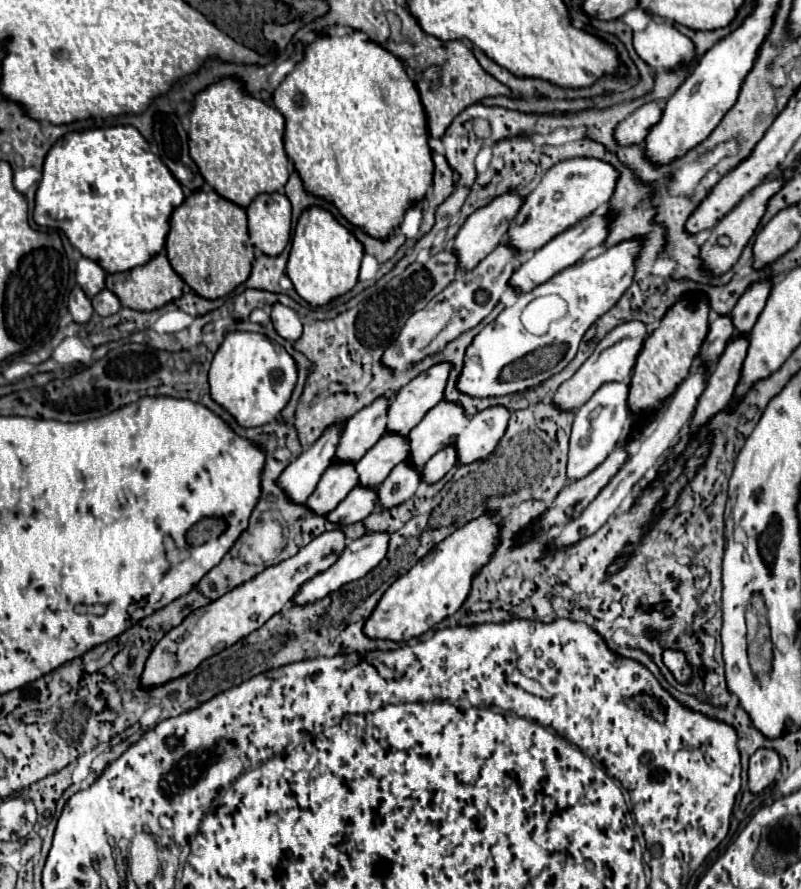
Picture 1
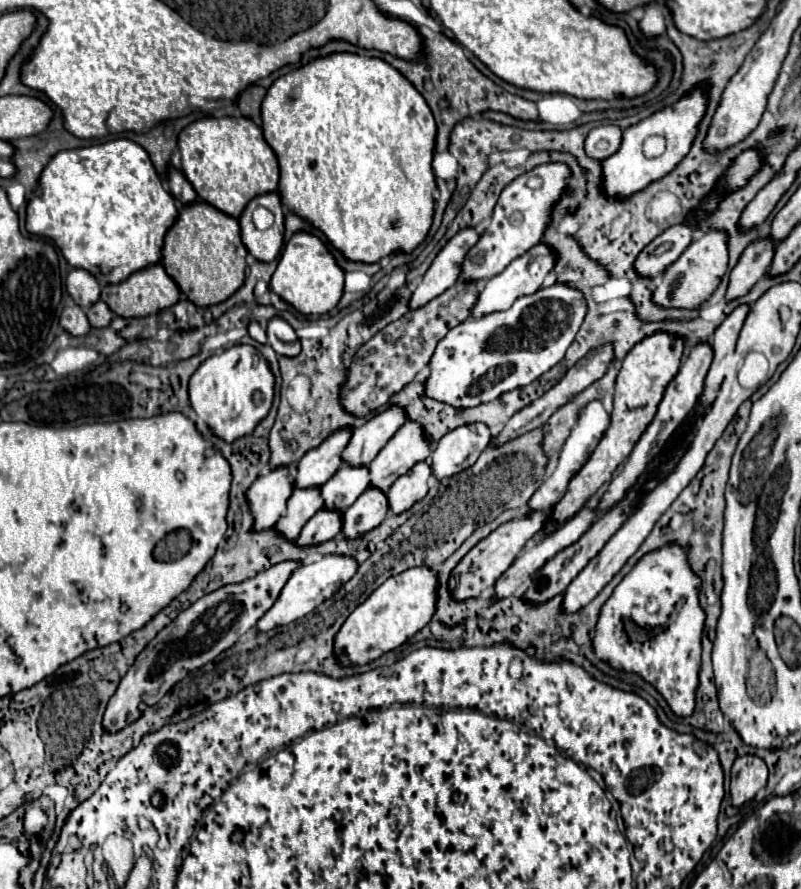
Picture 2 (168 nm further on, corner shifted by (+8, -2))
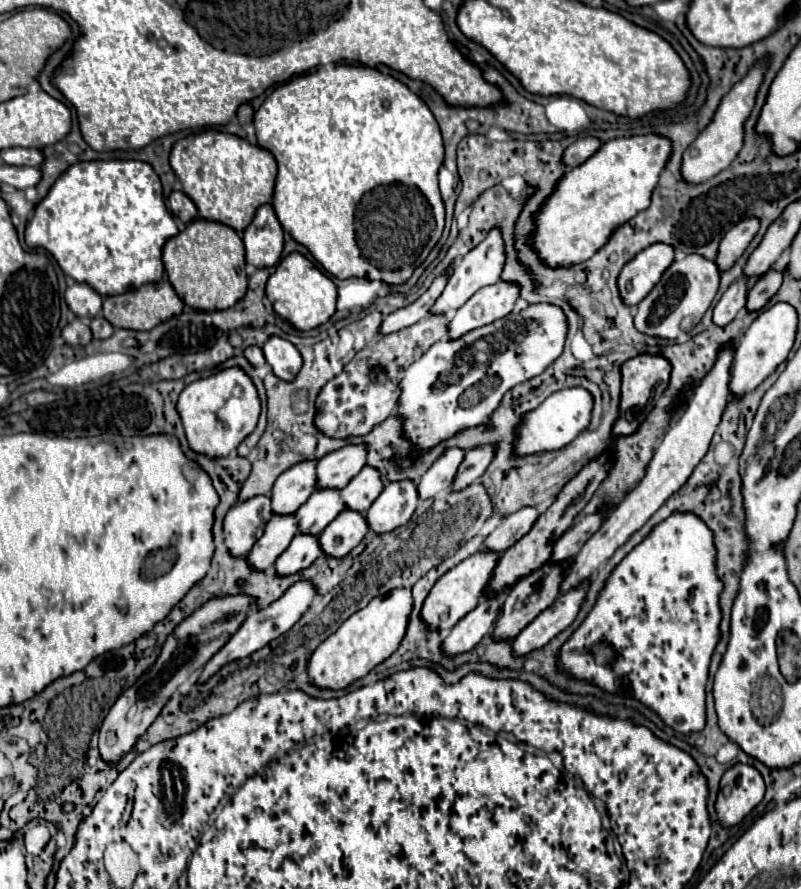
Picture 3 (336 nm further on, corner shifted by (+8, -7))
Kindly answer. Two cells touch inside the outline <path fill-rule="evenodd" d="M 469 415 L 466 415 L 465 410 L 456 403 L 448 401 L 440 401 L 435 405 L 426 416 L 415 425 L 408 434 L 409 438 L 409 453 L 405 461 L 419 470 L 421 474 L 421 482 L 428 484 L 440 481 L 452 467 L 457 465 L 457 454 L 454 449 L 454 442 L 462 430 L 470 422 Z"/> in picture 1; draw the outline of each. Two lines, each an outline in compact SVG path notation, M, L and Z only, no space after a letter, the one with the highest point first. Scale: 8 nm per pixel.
M440 401L408 434L409 453L405 461L420 470L435 453L454 442L470 422L469 415L456 403Z
M454 446L441 449L419 470L421 482L428 484L440 481L452 467L457 465L457 454Z

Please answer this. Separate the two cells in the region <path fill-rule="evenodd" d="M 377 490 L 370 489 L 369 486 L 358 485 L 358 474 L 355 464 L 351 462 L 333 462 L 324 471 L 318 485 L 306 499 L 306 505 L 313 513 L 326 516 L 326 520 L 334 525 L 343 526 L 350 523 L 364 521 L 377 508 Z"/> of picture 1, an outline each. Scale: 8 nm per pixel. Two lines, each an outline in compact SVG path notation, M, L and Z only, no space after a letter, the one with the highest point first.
M333 462L324 471L318 485L306 499L306 505L313 513L328 515L340 501L358 486L358 474L351 462Z
M358 485L340 501L336 509L325 515L326 520L338 526L364 521L378 507L377 501L377 490Z

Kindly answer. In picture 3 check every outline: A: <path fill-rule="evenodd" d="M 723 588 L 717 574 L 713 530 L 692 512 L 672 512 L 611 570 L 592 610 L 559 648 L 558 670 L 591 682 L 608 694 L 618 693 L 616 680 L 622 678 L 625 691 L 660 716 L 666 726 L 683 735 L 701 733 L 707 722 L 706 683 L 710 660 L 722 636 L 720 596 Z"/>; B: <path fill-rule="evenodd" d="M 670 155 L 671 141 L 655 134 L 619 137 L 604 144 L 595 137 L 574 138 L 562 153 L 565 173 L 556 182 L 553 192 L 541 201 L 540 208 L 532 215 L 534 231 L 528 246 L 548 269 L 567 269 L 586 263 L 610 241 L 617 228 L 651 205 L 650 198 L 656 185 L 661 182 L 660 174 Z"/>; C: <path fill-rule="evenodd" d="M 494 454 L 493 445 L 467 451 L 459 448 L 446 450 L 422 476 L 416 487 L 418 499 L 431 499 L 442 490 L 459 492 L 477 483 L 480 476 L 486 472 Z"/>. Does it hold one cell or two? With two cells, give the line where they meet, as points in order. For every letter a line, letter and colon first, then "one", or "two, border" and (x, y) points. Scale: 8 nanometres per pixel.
A: one
B: two, border (601, 144), (583, 162), (565, 171)
C: two, border (465, 451), (453, 476), (450, 489)

